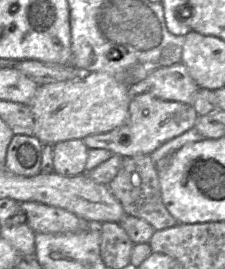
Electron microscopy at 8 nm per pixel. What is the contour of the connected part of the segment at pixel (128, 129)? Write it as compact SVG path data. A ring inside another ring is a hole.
M148 93L133 94L127 121L109 132L83 138L88 149L106 149L113 155L150 155L168 140L195 127L198 114L192 105L159 99Z

